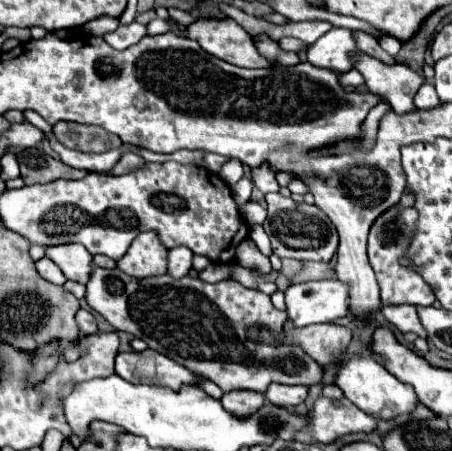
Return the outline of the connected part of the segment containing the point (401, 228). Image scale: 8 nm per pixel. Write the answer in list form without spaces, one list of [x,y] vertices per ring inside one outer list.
[[[393,205],[389,207],[385,213],[381,213],[373,225],[371,225],[371,233],[369,233],[369,263],[375,271],[379,289],[381,289],[381,303],[383,305],[401,305],[401,303],[409,303],[409,305],[431,305],[435,301],[435,293],[431,289],[431,285],[427,285],[427,281],[411,267],[401,265],[401,257],[407,257],[409,251],[409,243],[415,237],[415,223],[417,223],[417,209],[413,207],[399,207]]]

